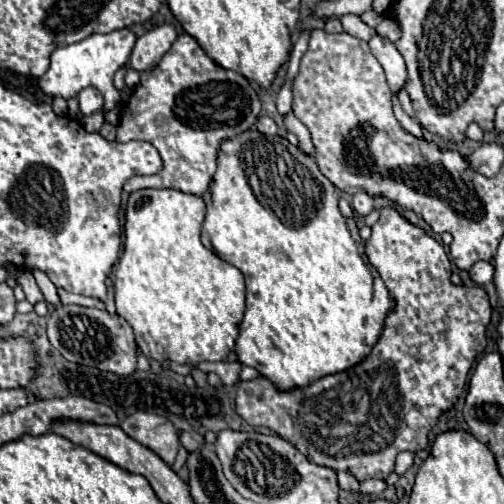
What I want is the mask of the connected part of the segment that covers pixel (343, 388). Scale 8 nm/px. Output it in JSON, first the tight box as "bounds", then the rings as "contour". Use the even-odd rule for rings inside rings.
{"bounds":[236,208,492,482],"contour":[[[384,208],[380,212],[380,220],[372,226],[372,236],[370,240],[366,242],[366,254],[368,254],[368,260],[372,262],[372,266],[380,272],[386,288],[390,290],[390,296],[396,300],[396,310],[394,314],[390,314],[386,318],[386,332],[380,336],[378,344],[374,346],[374,352],[356,368],[352,370],[346,370],[346,372],[340,372],[340,374],[332,374],[332,376],[324,376],[320,380],[316,380],[312,384],[312,418],[308,414],[308,408],[306,408],[306,396],[308,396],[308,390],[306,388],[296,388],[296,390],[290,390],[290,392],[278,392],[266,378],[258,376],[254,380],[248,380],[248,382],[240,382],[238,384],[238,408],[236,412],[252,426],[266,426],[274,432],[278,432],[282,438],[290,440],[302,454],[306,454],[312,462],[320,464],[320,466],[328,466],[332,470],[348,470],[352,472],[360,482],[362,480],[368,480],[368,478],[386,478],[392,470],[394,470],[394,460],[400,452],[404,450],[410,450],[410,452],[418,452],[418,450],[424,450],[428,448],[428,434],[430,430],[434,428],[434,424],[438,422],[438,418],[442,416],[442,412],[450,410],[454,406],[454,402],[458,400],[458,396],[464,392],[464,384],[466,384],[466,376],[476,360],[478,354],[482,354],[482,350],[486,348],[486,326],[488,326],[488,320],[492,318],[492,308],[490,308],[490,302],[488,302],[488,294],[482,286],[476,286],[476,288],[462,288],[462,286],[454,286],[450,282],[450,260],[442,248],[442,244],[438,244],[434,238],[426,236],[424,230],[412,226],[410,222],[406,222],[396,210],[392,208]],[[414,410],[416,412],[416,426],[410,426],[408,420],[406,420],[406,414]],[[340,414],[350,414],[350,420],[340,420],[338,416]]]}

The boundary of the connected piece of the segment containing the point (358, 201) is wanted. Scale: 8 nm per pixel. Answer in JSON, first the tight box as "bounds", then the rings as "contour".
{"bounds":[352,192,374,216],"contour":[[[358,192],[358,194],[354,194],[352,208],[354,208],[356,214],[360,214],[360,216],[368,216],[368,214],[374,210],[374,200],[372,200],[366,192]]]}

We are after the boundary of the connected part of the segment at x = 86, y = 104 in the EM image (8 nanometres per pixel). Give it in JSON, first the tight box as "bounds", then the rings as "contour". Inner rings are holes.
{"bounds":[78,88,104,116],"contour":[[[84,88],[80,94],[78,94],[78,102],[80,102],[80,112],[84,116],[88,114],[94,114],[98,110],[102,110],[104,106],[104,96],[96,90],[96,88]]]}

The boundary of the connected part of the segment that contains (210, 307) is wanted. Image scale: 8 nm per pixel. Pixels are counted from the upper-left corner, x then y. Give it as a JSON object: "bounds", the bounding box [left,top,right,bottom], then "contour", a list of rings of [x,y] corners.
{"bounds":[114,190,246,364],"contour":[[[138,190],[138,192],[132,192],[130,198],[128,198],[128,206],[126,206],[126,224],[124,224],[124,234],[126,234],[126,240],[124,240],[124,252],[120,256],[120,262],[114,270],[114,294],[116,294],[116,312],[132,326],[134,330],[134,336],[136,336],[136,344],[142,348],[144,354],[150,354],[154,360],[172,360],[172,362],[178,362],[178,364],[198,364],[202,360],[206,362],[222,362],[226,360],[226,356],[230,354],[230,350],[234,350],[234,342],[238,338],[238,326],[244,318],[244,310],[246,310],[246,302],[244,302],[244,276],[242,272],[224,262],[222,258],[218,258],[212,250],[208,250],[202,240],[200,240],[200,234],[202,234],[202,222],[204,222],[204,216],[206,216],[206,202],[202,200],[202,196],[194,196],[194,194],[186,194],[186,192],[180,192],[180,190]]]}

